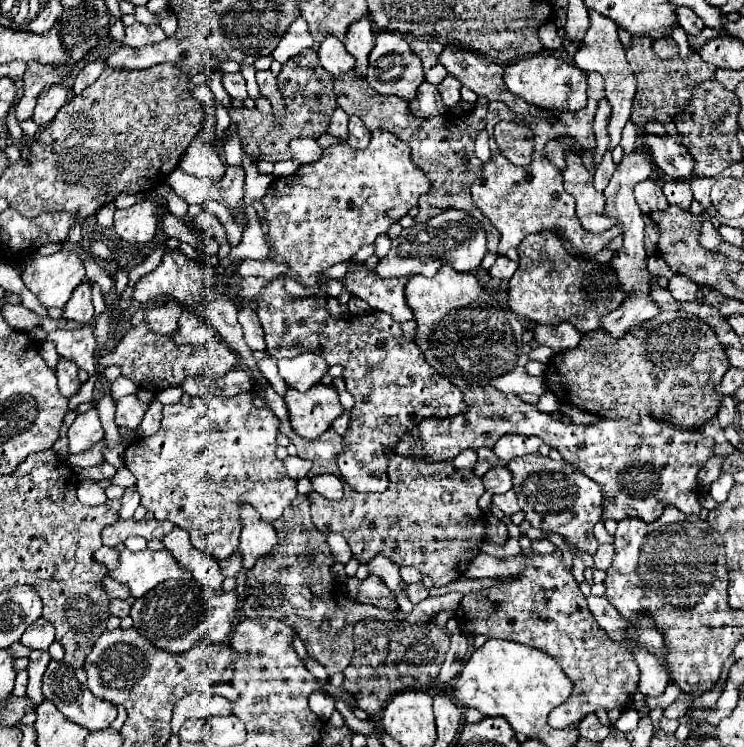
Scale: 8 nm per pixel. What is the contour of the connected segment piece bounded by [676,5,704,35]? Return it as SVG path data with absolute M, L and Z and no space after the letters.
M682 5L682 7L676 7L678 9L678 19L680 19L680 25L686 29L686 33L690 33L690 35L696 35L702 27L704 27L704 23L702 23L702 19L690 9L690 7L686 7L686 5Z

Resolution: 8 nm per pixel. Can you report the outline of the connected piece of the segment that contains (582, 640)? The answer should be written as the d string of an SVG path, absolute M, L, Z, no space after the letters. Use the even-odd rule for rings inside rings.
M558 547L546 555L532 551L530 555L520 553L518 557L524 559L526 569L514 577L498 579L498 583L488 589L466 593L456 611L456 621L466 635L482 633L486 637L518 641L554 657L574 683L574 691L566 703L558 705L548 715L550 727L570 729L598 709L610 711L630 707L640 679L640 669L630 647L640 647L652 653L670 675L664 633L648 615L640 613L638 619L630 623L624 641L612 641L588 609L586 597L578 589L572 573L564 567L562 551Z

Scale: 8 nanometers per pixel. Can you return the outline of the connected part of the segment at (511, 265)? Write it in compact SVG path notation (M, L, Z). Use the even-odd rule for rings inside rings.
M498 255L496 263L490 267L490 275L492 277L498 277L498 279L510 279L516 269L518 269L518 263L516 261L510 261L508 257Z

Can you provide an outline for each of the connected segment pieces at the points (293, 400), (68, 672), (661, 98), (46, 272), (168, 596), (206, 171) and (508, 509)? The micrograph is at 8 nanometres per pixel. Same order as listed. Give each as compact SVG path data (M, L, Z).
M318 383L306 393L288 387L284 403L290 413L292 429L304 439L320 437L342 413L342 405L338 401L338 391L334 389L334 385Z
M50 661L46 673L42 675L42 695L44 699L50 699L58 707L58 711L62 711L70 721L86 727L88 731L108 729L110 723L116 719L116 705L94 697L86 687L86 671L74 669L64 661Z
M632 37L632 47L628 49L628 63L636 77L636 95L632 103L632 121L638 127L644 127L648 121L658 121L662 125L674 123L676 113L688 109L692 93L696 85L714 79L714 65L702 61L702 57L694 51L686 59L680 55L670 59L660 59L652 49L650 37Z
M58 251L50 257L32 253L22 261L22 281L44 307L64 307L72 289L86 281L78 257Z
M170 579L160 583L144 597L136 599L130 617L134 619L134 629L146 637L154 647L168 653L190 651L202 635L212 643L222 643L228 639L238 607L236 591L208 591L196 581Z
M195 136L180 161L180 169L184 173L192 173L200 179L220 183L224 177L226 165L220 161L220 157L212 145L208 145L207 141L196 139Z
M514 491L504 493L504 495L494 495L494 497L492 497L492 503L494 503L498 509L502 509L506 517L510 517L510 515L514 515L514 513L520 511L520 509L518 509L518 503L516 503Z

